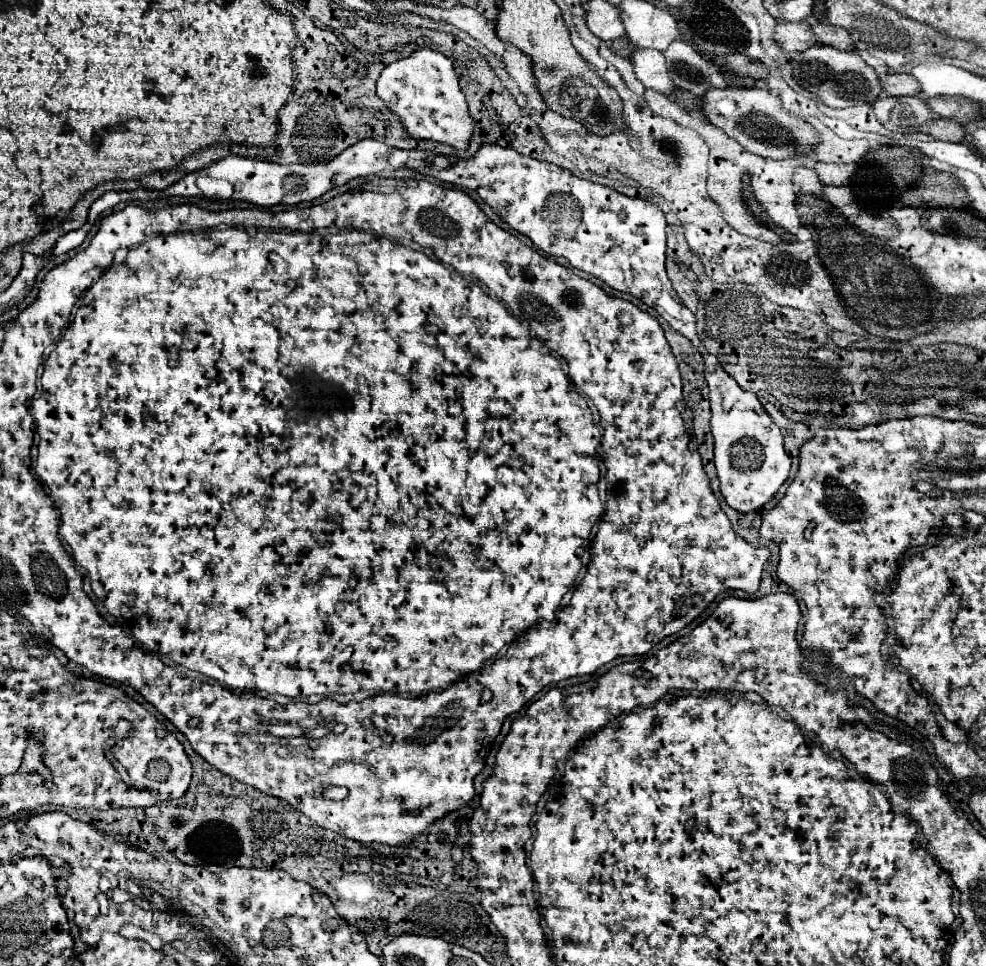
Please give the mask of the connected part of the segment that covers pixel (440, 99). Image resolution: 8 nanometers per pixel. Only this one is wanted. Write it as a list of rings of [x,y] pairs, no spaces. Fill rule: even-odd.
[[[421,48],[411,56],[385,66],[377,80],[377,94],[385,100],[389,110],[401,118],[406,129],[412,129],[415,138],[467,148],[467,142],[473,134],[471,116],[467,112],[467,102],[459,88],[453,62],[441,52]]]

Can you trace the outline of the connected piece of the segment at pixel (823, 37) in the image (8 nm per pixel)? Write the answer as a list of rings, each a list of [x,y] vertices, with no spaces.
[[[819,22],[819,24],[813,24],[813,30],[815,30],[817,40],[821,44],[825,44],[825,46],[835,46],[837,50],[845,50],[845,52],[847,50],[849,52],[855,50],[855,44],[853,44],[851,34],[847,30],[843,30],[843,28],[835,28],[831,24]]]

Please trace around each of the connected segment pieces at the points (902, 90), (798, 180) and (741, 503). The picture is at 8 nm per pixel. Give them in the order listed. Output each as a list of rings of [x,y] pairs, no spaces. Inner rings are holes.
[[[885,74],[879,76],[883,90],[891,96],[917,96],[921,94],[921,84],[913,74]]]
[[[797,168],[795,174],[793,174],[793,182],[795,186],[799,186],[799,192],[805,192],[805,194],[811,194],[811,196],[823,196],[823,184],[817,176],[815,170],[809,170],[809,168]]]
[[[721,368],[709,370],[709,402],[711,402],[711,428],[719,424],[719,440],[737,440],[737,444],[715,444],[715,466],[721,482],[725,502],[737,512],[751,512],[767,504],[789,476],[791,458],[783,448],[783,436],[777,424],[767,416],[757,396],[739,388],[739,384]],[[733,422],[737,434],[729,434]]]

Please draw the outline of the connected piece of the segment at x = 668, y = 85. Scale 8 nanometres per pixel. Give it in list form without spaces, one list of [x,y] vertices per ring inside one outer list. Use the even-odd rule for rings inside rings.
[[[637,50],[633,54],[633,70],[635,76],[645,84],[645,88],[655,90],[663,96],[671,96],[675,92],[675,84],[669,78],[665,56],[657,50]]]

